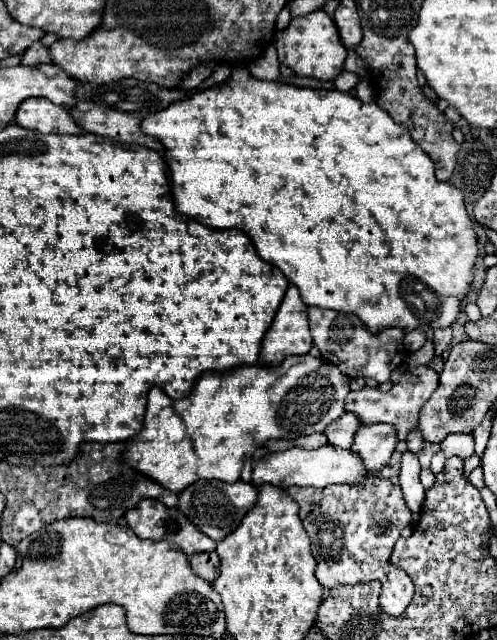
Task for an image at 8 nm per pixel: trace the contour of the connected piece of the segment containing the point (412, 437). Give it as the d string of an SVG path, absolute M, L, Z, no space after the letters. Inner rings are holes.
M418 429L410 431L410 435L406 437L406 443L408 443L408 451L412 453L420 453L422 447L424 447L424 439L422 439L422 433Z

